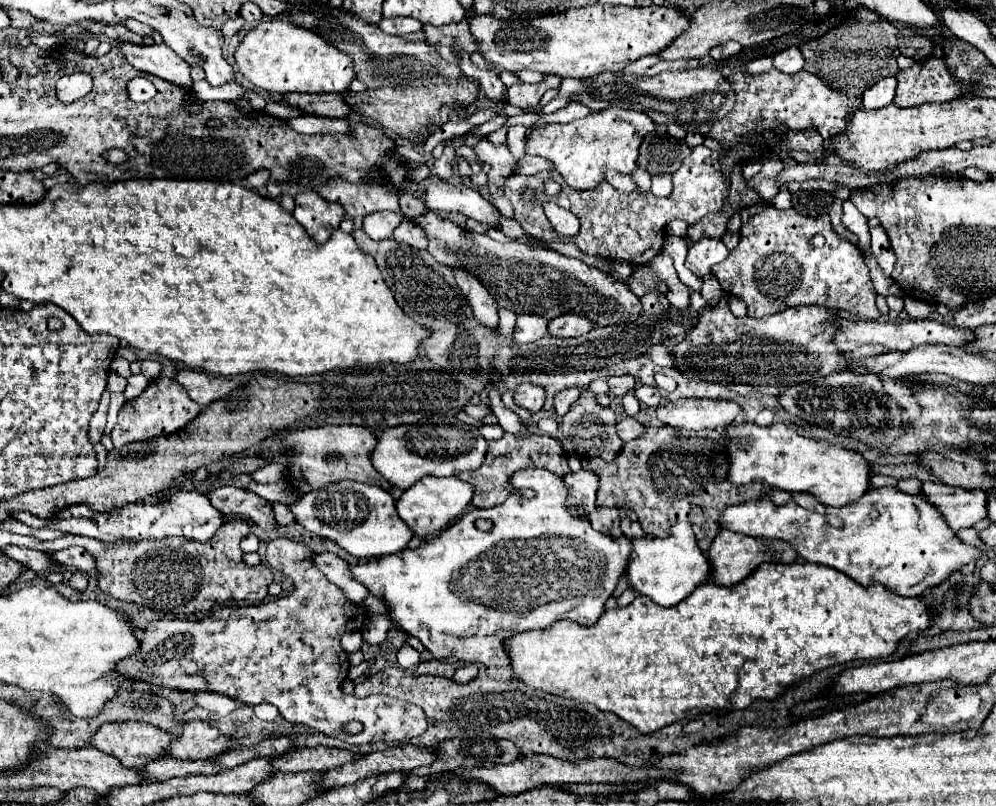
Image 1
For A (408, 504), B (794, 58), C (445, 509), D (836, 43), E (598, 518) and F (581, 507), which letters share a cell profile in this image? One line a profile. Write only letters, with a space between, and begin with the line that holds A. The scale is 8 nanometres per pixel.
A C
B
D
E
F

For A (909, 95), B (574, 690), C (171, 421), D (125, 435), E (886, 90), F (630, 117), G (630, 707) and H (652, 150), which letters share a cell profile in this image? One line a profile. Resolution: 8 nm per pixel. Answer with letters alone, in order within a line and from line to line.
A
B G
C D
E
F
H

